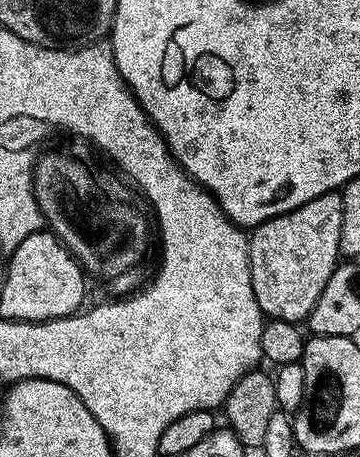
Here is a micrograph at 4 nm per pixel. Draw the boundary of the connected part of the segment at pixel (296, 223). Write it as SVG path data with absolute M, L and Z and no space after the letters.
M339 193L319 194L314 200L302 204L296 210L282 216L274 216L251 231L248 240L248 259L250 260L250 280L258 308L269 319L277 318L283 322L303 323L308 313L318 304L326 280L336 271L341 261L340 233L344 219L344 200Z

